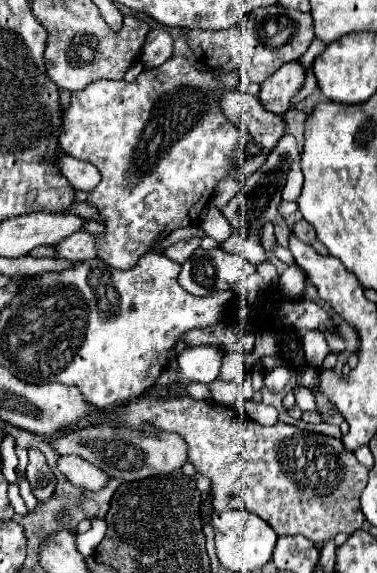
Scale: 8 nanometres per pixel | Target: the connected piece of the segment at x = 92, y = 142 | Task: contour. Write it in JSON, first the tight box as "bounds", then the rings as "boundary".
{"bounds":[61,56,251,270],"boundary":[[[171,56],[161,66],[141,72],[133,82],[97,80],[81,92],[71,94],[71,106],[63,112],[61,150],[99,168],[101,184],[89,194],[89,204],[97,206],[107,220],[107,234],[97,236],[101,258],[121,270],[129,270],[149,252],[153,242],[163,240],[169,232],[199,222],[199,212],[211,202],[219,182],[235,168],[237,144],[251,138],[235,122],[219,112],[219,88],[239,90],[237,70],[215,68],[201,72],[185,58]]]}

